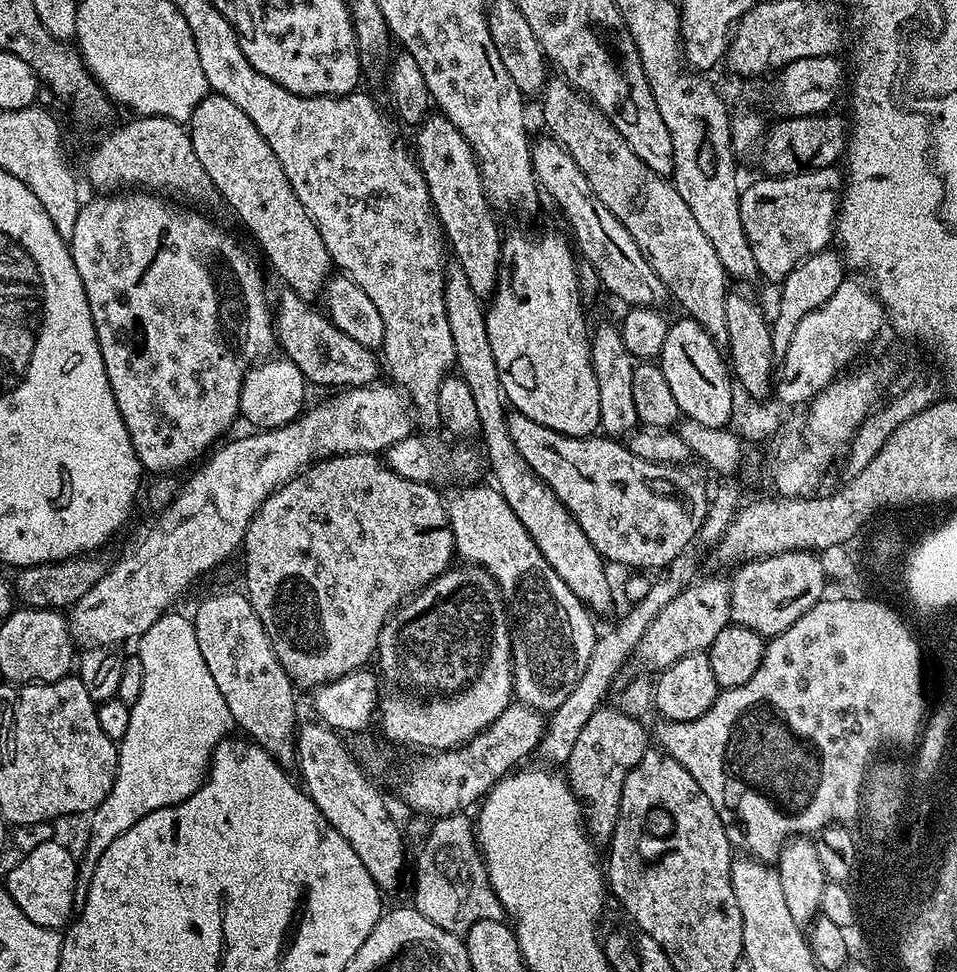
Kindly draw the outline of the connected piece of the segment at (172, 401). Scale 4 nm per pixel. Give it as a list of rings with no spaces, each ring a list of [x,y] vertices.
[[[117,190],[97,197],[97,200],[92,200],[89,204],[87,201],[81,207],[74,225],[74,236],[70,241],[74,266],[86,290],[86,302],[90,306],[110,390],[114,394],[114,402],[118,402],[122,422],[126,422],[126,430],[138,454],[140,465],[149,473],[156,472],[152,474],[176,474],[179,468],[186,467],[196,459],[199,461],[221,439],[219,436],[238,420],[242,382],[249,368],[261,358],[267,357],[272,347],[277,347],[270,296],[268,300],[267,294],[264,293],[264,276],[260,273],[259,266],[252,261],[251,254],[230,233],[223,232],[214,221],[207,220],[202,213],[191,212],[188,208],[175,208],[170,201],[164,200],[168,198],[151,190]]]

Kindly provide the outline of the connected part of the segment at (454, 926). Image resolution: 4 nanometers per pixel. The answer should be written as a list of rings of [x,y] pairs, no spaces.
[[[456,813],[437,817],[425,833],[422,846],[416,858],[414,874],[413,911],[428,920],[439,931],[467,935],[469,928],[478,921],[500,921],[505,919],[504,907],[490,886],[489,872],[485,868],[484,857],[476,847],[475,827],[467,813]]]

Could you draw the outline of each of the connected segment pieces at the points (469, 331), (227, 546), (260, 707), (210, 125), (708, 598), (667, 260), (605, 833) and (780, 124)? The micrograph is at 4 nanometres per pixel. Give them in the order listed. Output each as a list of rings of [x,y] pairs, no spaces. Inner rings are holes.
[[[452,262],[447,265],[444,281],[444,297],[446,298],[446,318],[450,318],[450,335],[454,337],[456,351],[455,367],[458,374],[470,386],[470,394],[478,410],[480,423],[479,439],[484,439],[483,449],[486,451],[486,462],[490,472],[496,475],[495,487],[500,489],[502,498],[518,514],[518,522],[526,526],[530,538],[538,546],[542,558],[550,562],[554,574],[574,590],[574,594],[593,613],[608,612],[612,608],[612,584],[608,581],[609,569],[603,556],[594,550],[594,542],[582,534],[582,526],[574,522],[570,510],[558,502],[558,498],[534,470],[530,470],[530,462],[518,454],[514,442],[510,438],[506,417],[506,401],[500,391],[498,366],[494,362],[494,354],[490,350],[490,338],[486,334],[486,311],[481,297],[470,290],[470,282],[466,282],[466,274],[462,266]]]
[[[377,382],[369,384],[367,388],[340,390],[335,395],[333,400],[324,400],[317,408],[309,407],[291,424],[256,430],[251,433],[253,436],[240,436],[229,444],[221,443],[199,465],[201,468],[189,478],[188,485],[185,488],[183,485],[167,508],[157,515],[160,517],[157,518],[156,525],[137,542],[136,549],[129,556],[122,557],[113,568],[111,565],[104,576],[94,582],[94,586],[90,586],[90,590],[86,590],[86,594],[82,594],[82,598],[78,598],[78,602],[72,605],[67,617],[68,632],[73,641],[79,647],[81,644],[81,649],[84,650],[120,646],[116,644],[123,640],[135,641],[175,605],[172,603],[203,572],[218,567],[235,552],[237,555],[254,514],[260,509],[262,502],[266,502],[266,498],[270,498],[270,494],[277,492],[283,484],[299,476],[305,468],[318,460],[327,460],[329,456],[346,456],[350,452],[384,454],[390,446],[394,446],[394,442],[402,442],[413,435],[414,413],[407,396],[395,384]]]
[[[243,591],[210,593],[197,606],[194,623],[198,650],[202,650],[206,666],[210,666],[210,674],[230,710],[233,725],[244,728],[243,735],[265,748],[275,763],[277,760],[282,767],[295,769],[297,693],[247,595]]]
[[[209,94],[198,102],[190,121],[190,135],[194,154],[202,162],[202,170],[210,174],[219,199],[232,207],[232,212],[248,227],[258,247],[264,251],[272,268],[306,301],[312,302],[323,293],[334,265],[318,234],[318,226],[310,218],[306,206],[298,202],[282,162],[270,150],[266,138],[258,134],[258,126],[250,122],[230,98]]]
[[[716,576],[709,580],[699,579],[659,611],[638,642],[634,660],[644,667],[641,669],[645,673],[659,674],[665,668],[674,666],[678,658],[686,658],[686,654],[708,649],[714,638],[718,638],[718,634],[722,634],[722,630],[728,627],[730,614],[731,583],[727,579],[719,580]]]
[[[549,79],[544,86],[543,100],[544,124],[552,131],[549,132],[551,139],[558,141],[570,154],[570,158],[578,162],[578,170],[586,174],[586,182],[590,182],[594,194],[598,194],[602,206],[606,206],[606,210],[610,210],[610,214],[614,214],[614,218],[618,218],[618,222],[622,222],[622,226],[630,230],[630,238],[638,242],[638,250],[642,250],[646,262],[650,262],[654,274],[658,274],[658,278],[668,289],[669,297],[673,301],[676,299],[688,311],[685,312],[687,319],[698,322],[698,326],[702,326],[702,330],[706,330],[712,340],[721,346],[727,345],[724,300],[730,291],[730,277],[724,273],[722,262],[718,262],[718,254],[714,251],[714,246],[710,246],[710,238],[702,234],[694,214],[690,214],[690,206],[682,202],[682,194],[678,194],[675,184],[671,179],[654,174],[654,170],[650,170],[650,166],[646,166],[642,158],[638,158],[638,154],[630,150],[622,134],[614,130],[612,123],[596,108],[596,105],[588,97],[577,92],[567,80]]]
[[[601,706],[591,714],[582,727],[566,763],[566,779],[572,793],[580,801],[584,823],[593,841],[611,841],[614,826],[618,822],[622,786],[626,786],[626,774],[638,766],[644,753],[650,748],[650,732],[643,728],[637,717],[626,714],[619,706]]]
[[[821,114],[821,115],[813,115],[813,116],[802,116],[802,117],[794,117],[794,116],[789,116],[787,118],[780,118],[777,119],[776,122],[777,124],[767,129],[767,132],[764,135],[762,143],[759,145],[758,148],[758,153],[760,152],[760,168],[765,177],[769,176],[793,176],[795,172],[801,171],[802,166],[805,169],[810,169],[810,168],[830,168],[833,167],[837,163],[836,159],[839,158],[841,159],[841,156],[845,153],[845,150],[848,147],[848,133],[849,129],[846,127],[846,120],[844,117],[844,120],[840,116],[832,116],[833,114]]]

